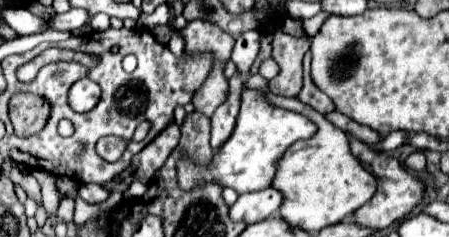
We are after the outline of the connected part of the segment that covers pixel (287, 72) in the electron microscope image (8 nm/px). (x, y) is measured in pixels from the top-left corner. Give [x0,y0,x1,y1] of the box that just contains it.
[269,30,309,96]

